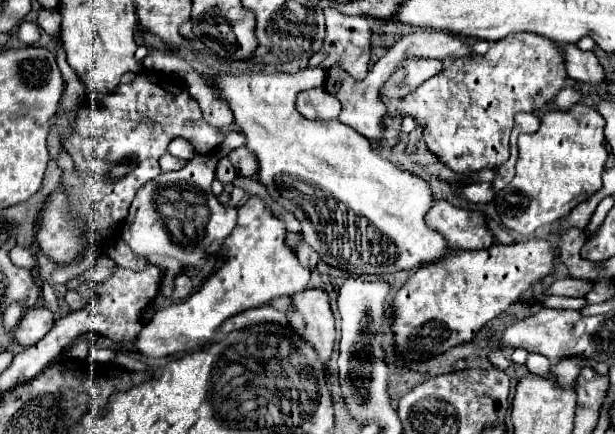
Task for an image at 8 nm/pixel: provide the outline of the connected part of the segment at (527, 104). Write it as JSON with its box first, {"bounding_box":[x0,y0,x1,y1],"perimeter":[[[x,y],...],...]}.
{"bounding_box":[395,34,567,174],"perimeter":[[[509,34],[509,38],[503,38],[501,42],[495,42],[491,44],[489,52],[485,56],[469,56],[469,58],[457,58],[453,60],[449,66],[443,68],[441,74],[429,78],[429,82],[423,82],[417,90],[411,92],[411,98],[403,100],[397,108],[395,114],[403,112],[405,116],[411,116],[415,118],[415,122],[419,122],[423,128],[425,128],[425,140],[427,140],[427,146],[431,152],[435,152],[439,156],[439,160],[443,164],[447,164],[453,172],[457,174],[467,174],[467,172],[475,172],[475,170],[483,170],[483,168],[497,168],[501,164],[507,162],[509,158],[509,134],[511,134],[511,128],[513,128],[513,116],[517,112],[535,112],[539,108],[543,108],[545,104],[549,104],[553,100],[553,96],[565,86],[565,80],[567,80],[567,70],[565,70],[565,58],[563,58],[563,48],[555,42],[549,42],[549,38],[541,38],[539,34]]]}

